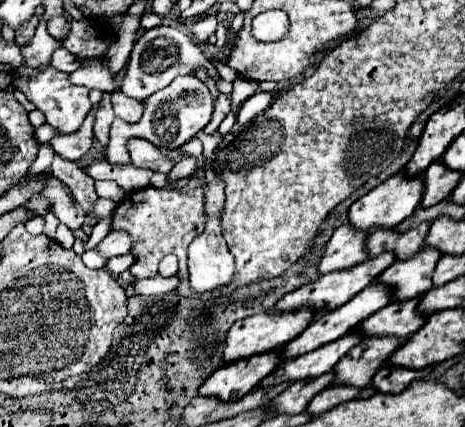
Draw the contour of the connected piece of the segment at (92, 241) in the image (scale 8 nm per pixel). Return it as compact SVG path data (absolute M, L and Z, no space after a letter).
M112 217L104 218L93 227L94 230L92 231L91 235L89 236L89 239L87 242L84 243L84 249L86 251L93 249L94 247L107 236L111 232L111 223L112 223Z

